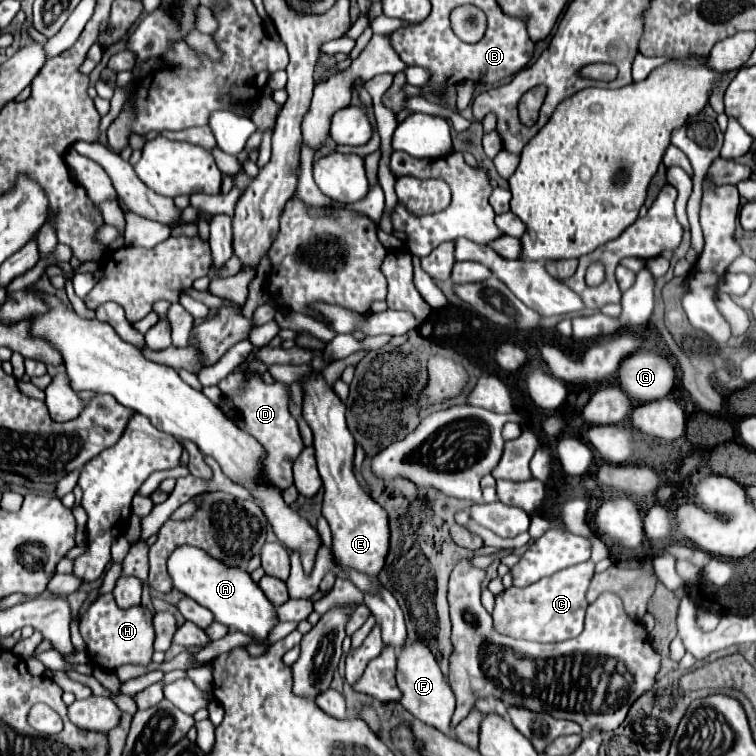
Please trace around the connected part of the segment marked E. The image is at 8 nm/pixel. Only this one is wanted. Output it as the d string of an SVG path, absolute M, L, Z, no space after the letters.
M312 373L304 381L304 409L302 417L314 433L314 449L318 471L324 481L324 507L322 515L328 525L332 525L332 549L334 555L348 567L378 575L388 553L388 515L386 511L372 501L366 491L360 487L352 473L354 459L354 437L348 431L344 417L344 403L338 395L324 383L322 373Z

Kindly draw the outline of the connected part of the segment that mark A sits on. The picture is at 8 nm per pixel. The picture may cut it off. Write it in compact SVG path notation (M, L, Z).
M178 547L168 559L168 573L172 577L174 589L210 609L218 623L230 627L230 631L242 631L254 639L266 641L272 629L278 625L276 607L268 601L258 583L254 583L246 571L228 567L198 547Z

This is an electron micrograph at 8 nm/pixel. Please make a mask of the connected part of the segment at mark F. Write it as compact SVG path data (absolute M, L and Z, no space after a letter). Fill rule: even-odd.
M406 643L406 647L398 653L398 671L396 671L396 681L402 691L400 703L404 705L406 711L410 711L418 721L426 725L434 725L438 731L448 735L450 739L458 737L454 735L454 729L450 727L452 713L454 713L454 693L442 675L434 655L424 643Z

